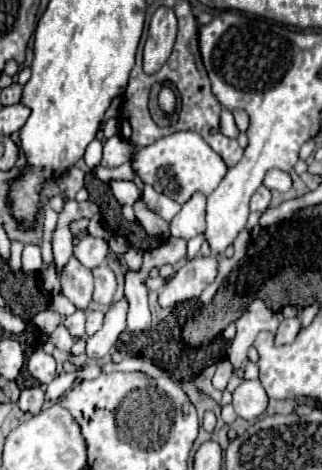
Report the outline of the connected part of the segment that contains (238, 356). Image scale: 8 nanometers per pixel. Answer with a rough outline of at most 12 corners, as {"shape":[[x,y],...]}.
{"shape":[[263,301],[247,305],[235,321],[229,361],[247,363],[247,349],[261,331],[277,331],[277,317]]}

